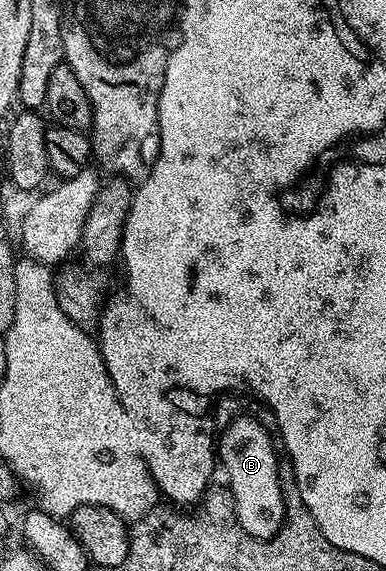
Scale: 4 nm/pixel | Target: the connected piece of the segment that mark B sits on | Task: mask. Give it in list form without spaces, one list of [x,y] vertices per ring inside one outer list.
[[[239,421],[227,433],[227,437],[219,437],[217,457],[229,479],[227,487],[231,491],[239,526],[255,540],[272,539],[286,520],[287,506],[287,499],[284,499],[281,485],[277,481],[277,449],[269,449],[267,437],[255,423]]]

